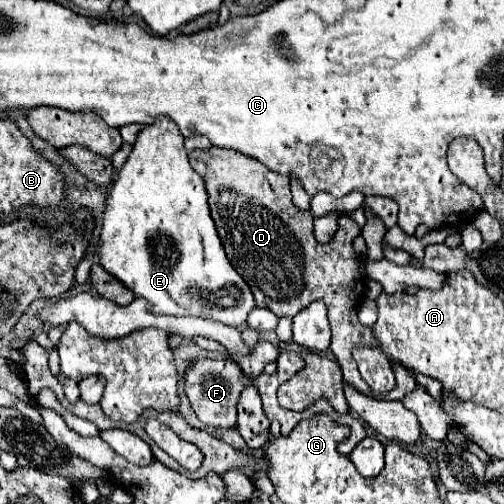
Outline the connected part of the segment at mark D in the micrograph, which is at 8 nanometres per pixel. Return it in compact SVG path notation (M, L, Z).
M223 147L195 149L189 153L189 161L205 181L211 217L217 225L217 233L223 241L227 257L251 287L257 307L271 309L279 317L293 317L299 309L313 303L315 299L325 301L333 333L331 351L341 365L343 383L351 385L367 397L389 401L401 401L407 393L411 393L417 387L415 373L403 365L393 365L397 379L393 391L385 395L371 393L367 383L361 379L351 355L353 347L357 345L375 345L371 329L363 327L357 319L357 303L363 291L363 287L357 287L363 277L359 277L359 255L353 251L353 239L361 233L357 223L349 215L341 215L331 241L319 243L313 235L311 211L299 211L291 203L287 175L277 175L261 161Z

